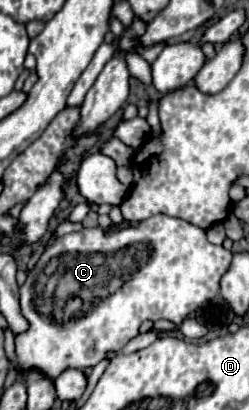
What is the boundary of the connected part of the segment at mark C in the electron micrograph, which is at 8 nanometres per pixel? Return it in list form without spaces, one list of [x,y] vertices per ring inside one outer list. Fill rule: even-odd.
[[[156,214],[138,226],[126,226],[116,230],[102,230],[100,226],[80,232],[70,232],[44,250],[34,270],[28,272],[24,286],[20,288],[22,314],[30,322],[30,328],[16,336],[16,370],[22,374],[28,368],[42,370],[48,378],[56,378],[66,368],[92,368],[108,352],[120,350],[132,338],[138,336],[138,328],[144,320],[166,318],[174,324],[194,314],[206,303],[212,302],[220,290],[220,278],[230,266],[232,252],[224,246],[210,244],[206,232],[182,218]]]

